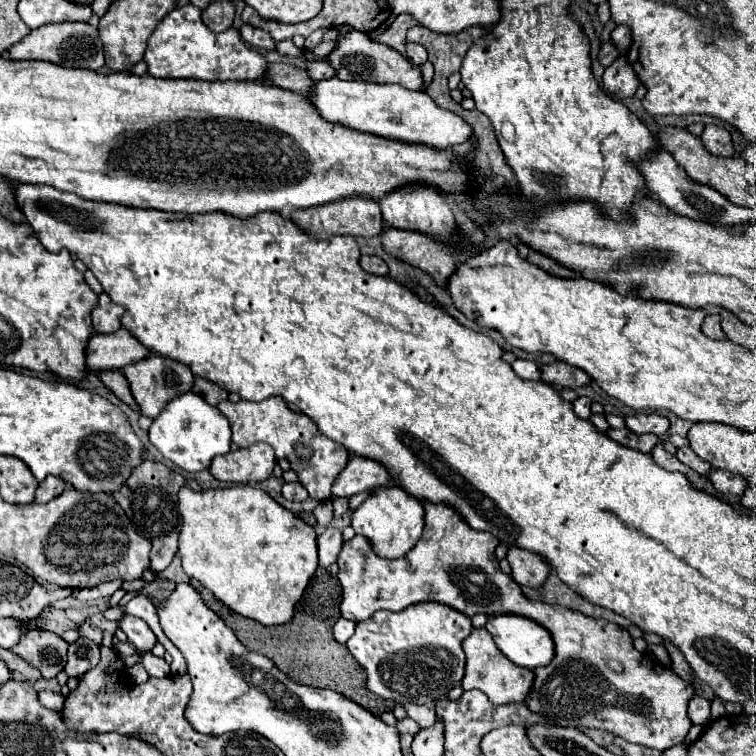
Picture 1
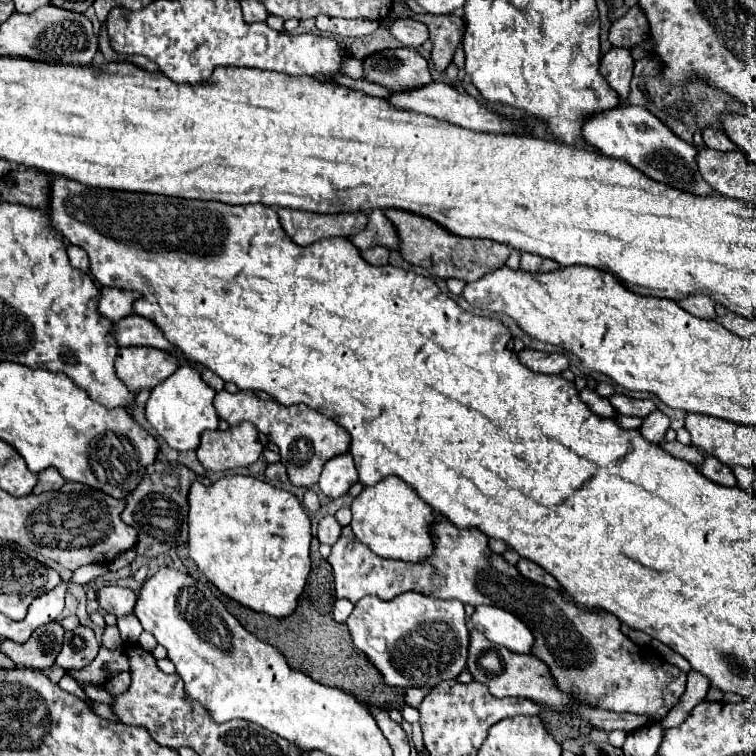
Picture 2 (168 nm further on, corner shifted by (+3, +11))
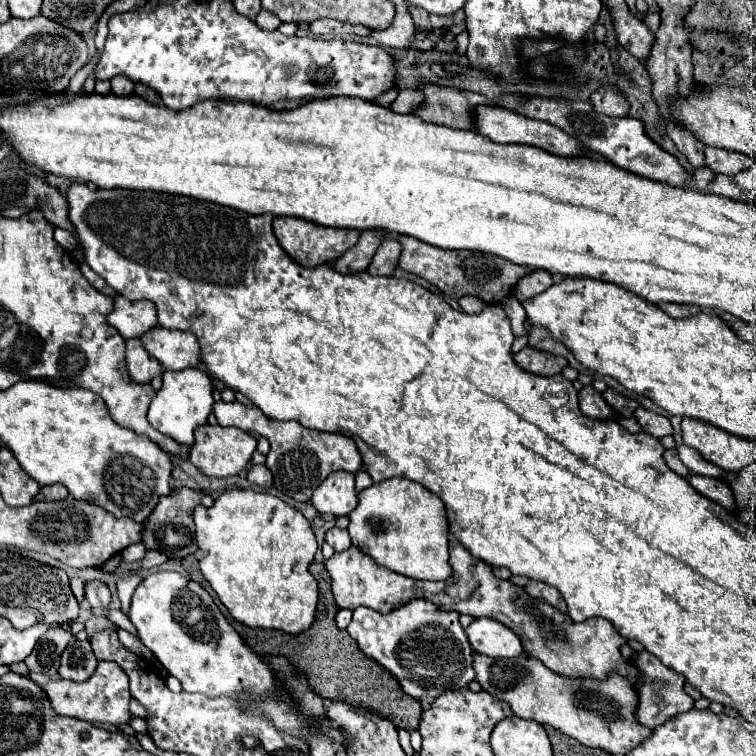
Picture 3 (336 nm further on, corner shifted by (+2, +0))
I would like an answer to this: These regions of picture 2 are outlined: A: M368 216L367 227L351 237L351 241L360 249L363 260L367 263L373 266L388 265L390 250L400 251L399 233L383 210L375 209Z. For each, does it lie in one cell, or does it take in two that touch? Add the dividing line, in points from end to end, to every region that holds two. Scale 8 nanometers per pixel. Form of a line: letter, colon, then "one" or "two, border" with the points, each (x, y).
A: two, border (390, 249), (384, 245), (376, 245), (360, 251)

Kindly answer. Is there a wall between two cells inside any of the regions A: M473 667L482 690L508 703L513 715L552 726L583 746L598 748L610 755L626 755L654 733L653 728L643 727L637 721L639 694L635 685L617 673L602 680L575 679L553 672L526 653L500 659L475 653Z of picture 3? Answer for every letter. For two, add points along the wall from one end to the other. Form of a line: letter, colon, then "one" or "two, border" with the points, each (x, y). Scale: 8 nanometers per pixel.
A: one

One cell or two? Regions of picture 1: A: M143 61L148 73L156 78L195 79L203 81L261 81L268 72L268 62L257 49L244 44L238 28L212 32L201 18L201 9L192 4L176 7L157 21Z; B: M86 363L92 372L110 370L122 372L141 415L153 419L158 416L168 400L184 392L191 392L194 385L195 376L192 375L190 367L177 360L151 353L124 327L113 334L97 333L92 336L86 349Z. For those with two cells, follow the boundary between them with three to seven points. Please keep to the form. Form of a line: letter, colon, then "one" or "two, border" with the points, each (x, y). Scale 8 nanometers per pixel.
A: one
B: two, border (150, 354), (134, 361), (118, 369)

